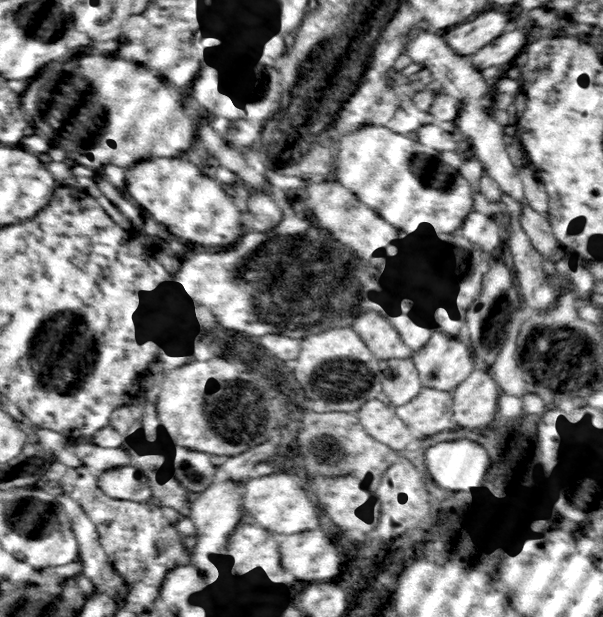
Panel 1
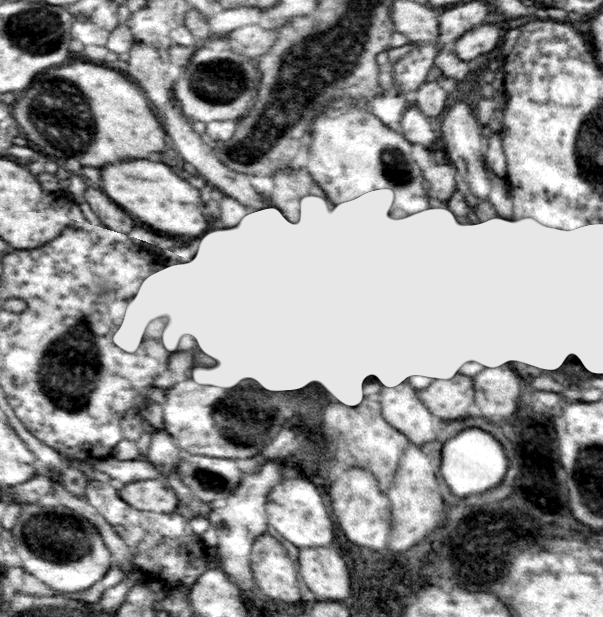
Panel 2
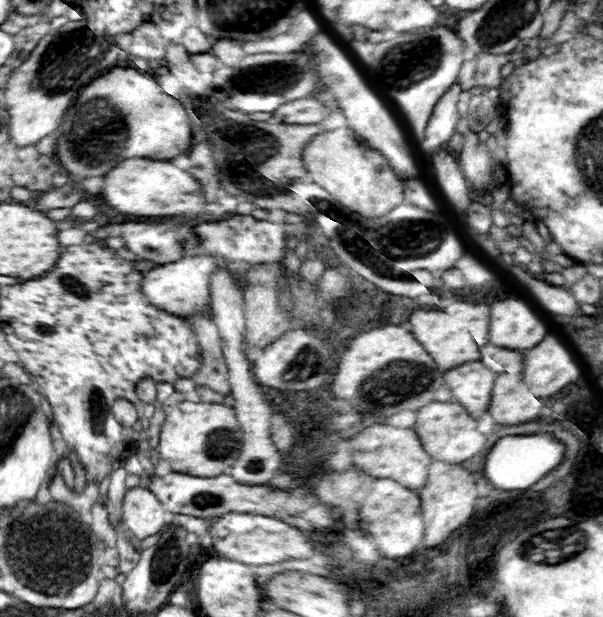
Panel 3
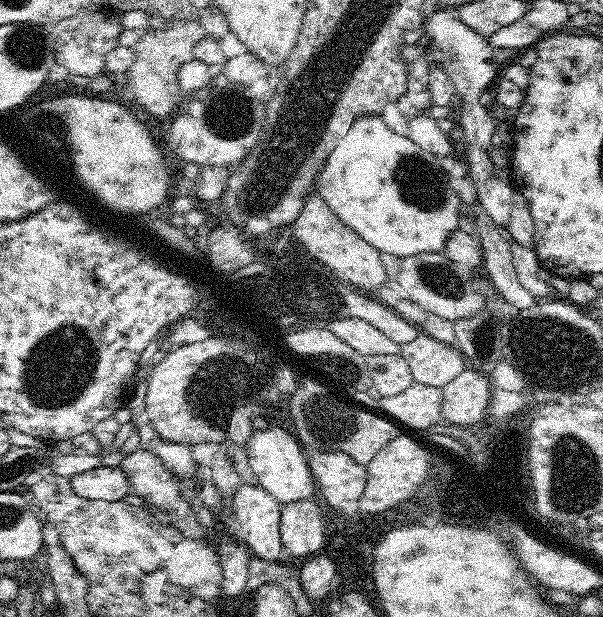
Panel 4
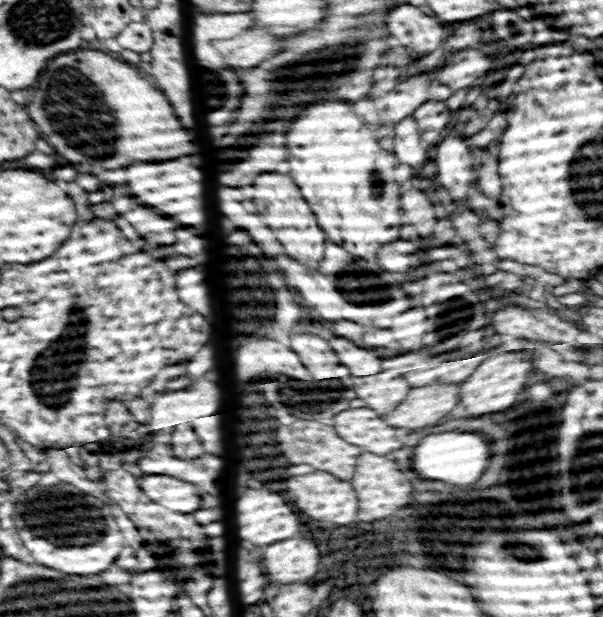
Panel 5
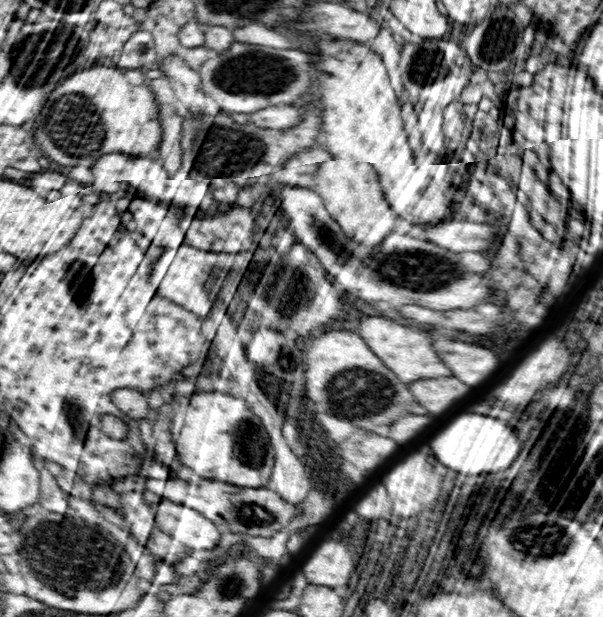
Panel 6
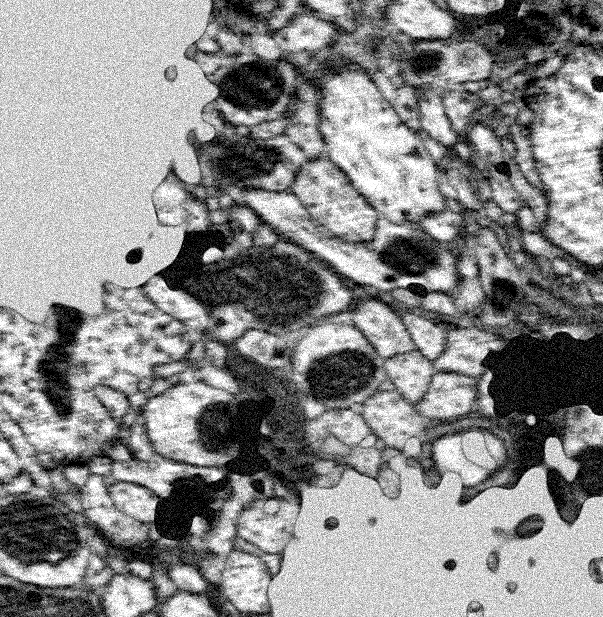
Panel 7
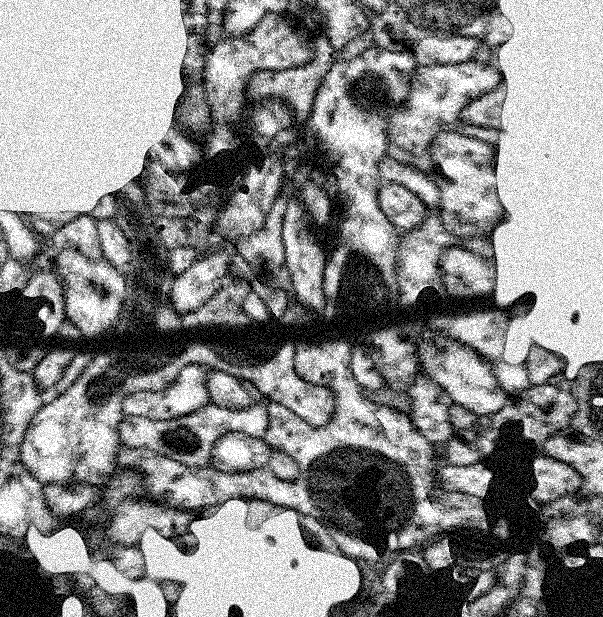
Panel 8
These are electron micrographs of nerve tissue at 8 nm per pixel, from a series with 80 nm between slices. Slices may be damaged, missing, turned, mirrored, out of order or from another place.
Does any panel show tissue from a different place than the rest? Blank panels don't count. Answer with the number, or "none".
8

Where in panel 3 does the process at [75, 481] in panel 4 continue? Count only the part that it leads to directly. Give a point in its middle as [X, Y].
[145, 513]

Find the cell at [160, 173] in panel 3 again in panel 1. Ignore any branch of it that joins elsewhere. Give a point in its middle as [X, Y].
[194, 208]

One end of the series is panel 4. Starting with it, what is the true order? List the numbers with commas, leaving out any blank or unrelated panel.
4, 1, 2, 5, 7, 6, 3

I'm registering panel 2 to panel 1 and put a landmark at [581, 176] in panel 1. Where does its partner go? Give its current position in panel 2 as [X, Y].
[551, 185]

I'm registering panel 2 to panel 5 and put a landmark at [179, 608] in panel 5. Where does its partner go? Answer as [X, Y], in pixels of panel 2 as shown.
[168, 613]

